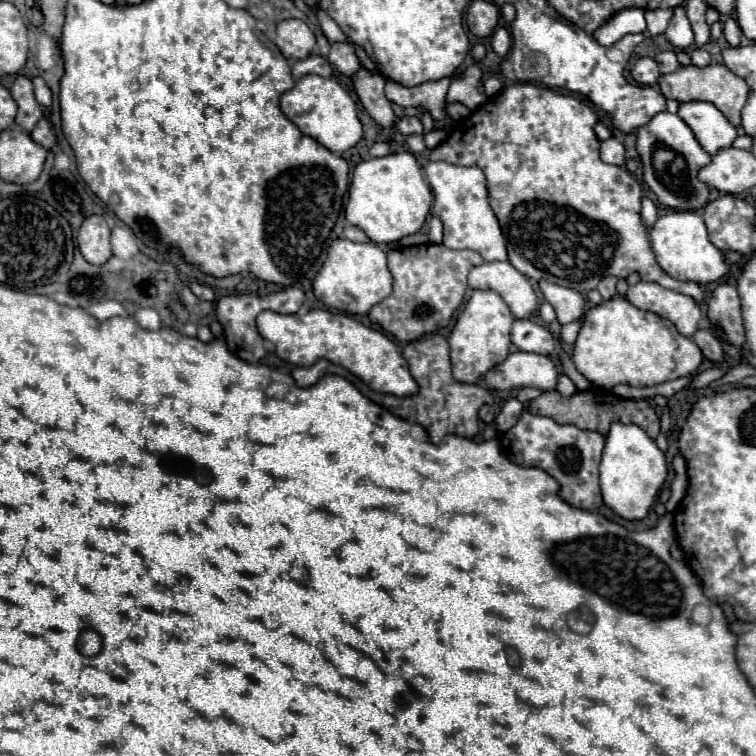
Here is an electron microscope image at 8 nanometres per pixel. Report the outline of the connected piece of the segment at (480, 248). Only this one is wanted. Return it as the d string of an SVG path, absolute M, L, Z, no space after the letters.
M428 161L424 165L426 179L434 193L434 215L444 225L444 245L448 249L472 249L484 257L484 261L506 261L506 239L498 225L498 219L488 203L486 177L480 167L460 167L444 161Z

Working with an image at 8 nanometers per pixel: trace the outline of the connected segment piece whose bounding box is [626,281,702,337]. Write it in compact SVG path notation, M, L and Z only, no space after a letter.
M640 281L628 287L626 299L642 311L652 311L664 319L670 319L684 337L692 337L700 327L700 305L692 297L664 289L658 283Z

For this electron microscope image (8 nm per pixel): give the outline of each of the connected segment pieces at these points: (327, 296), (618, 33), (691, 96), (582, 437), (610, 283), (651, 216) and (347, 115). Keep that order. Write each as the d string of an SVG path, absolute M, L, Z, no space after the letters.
M334 239L328 257L322 265L322 271L314 279L314 295L328 307L338 309L350 315L366 315L376 303L386 299L392 293L394 279L390 277L386 251L368 241L368 243L354 243L348 239Z
M622 9L622 13L614 13L602 29L596 29L592 37L600 45L612 45L618 39L622 39L628 33L644 33L646 21L644 21L644 9Z
M688 65L688 67L680 67L674 73L662 75L660 77L660 91L666 99L674 99L678 103L688 103L688 101L708 101L712 105L716 105L726 117L728 121L738 127L740 125L740 111L746 105L746 97L748 97L748 85L744 79L740 79L738 75L734 75L728 67L724 65L708 65L708 67L696 67L696 65Z
M524 411L520 421L506 433L500 435L502 453L516 465L538 467L554 477L560 485L560 497L578 509L598 509L602 507L598 465L604 451L604 437L594 431L582 431L574 425L558 425L556 421Z
M604 277L604 279L600 281L598 291L600 291L600 295L602 295L604 301L608 301L610 297L616 295L616 281L618 281L616 277Z
M644 197L642 199L642 221L644 221L644 225L650 229L656 219L658 219L658 207L656 207L656 203L652 199Z
M320 75L302 77L300 81L296 81L294 89L286 91L280 97L280 107L284 115L290 121L294 121L294 125L298 125L298 129L304 135L316 139L332 153L344 153L362 139L362 123L356 113L356 103L332 77L330 79L324 79Z

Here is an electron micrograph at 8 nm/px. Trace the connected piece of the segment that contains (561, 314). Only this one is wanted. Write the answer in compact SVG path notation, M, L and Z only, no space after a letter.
M540 281L540 289L542 289L546 301L554 307L554 311L558 315L558 321L562 325L580 321L584 317L586 299L578 291L562 287L562 285L548 283L548 281Z

